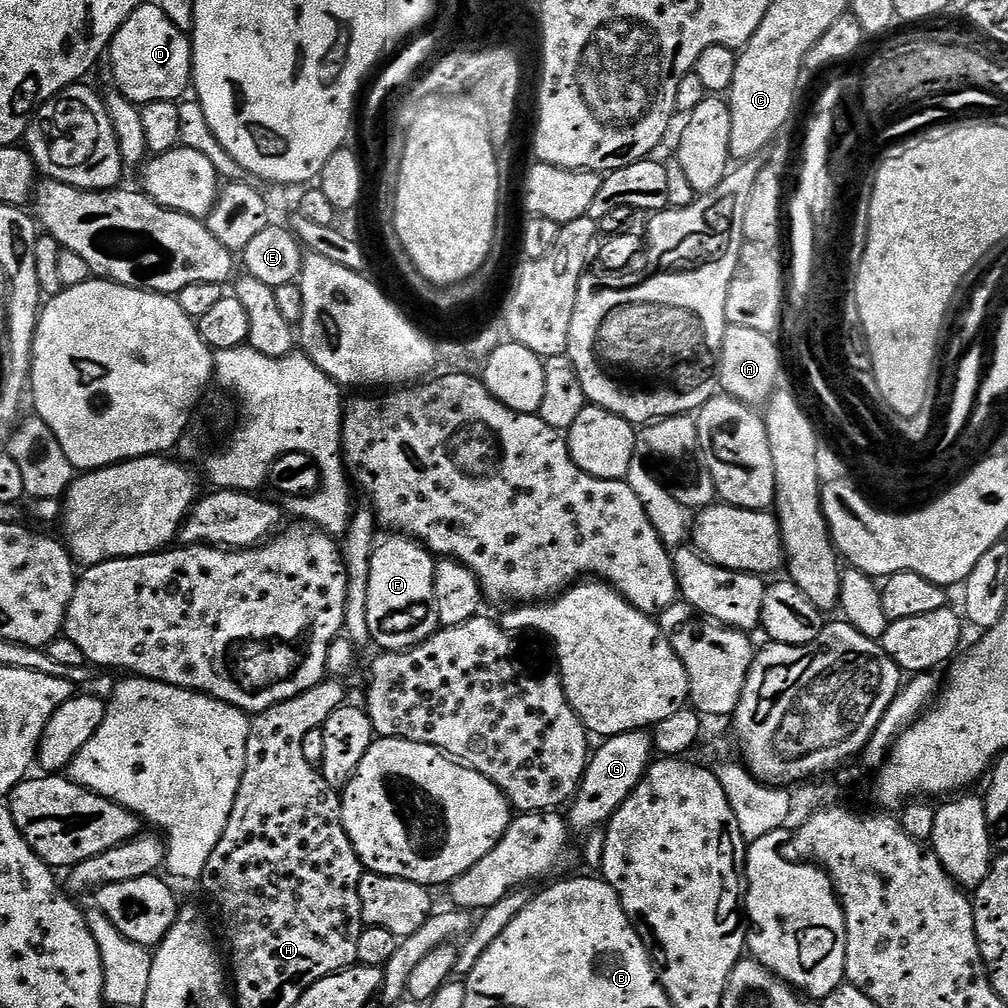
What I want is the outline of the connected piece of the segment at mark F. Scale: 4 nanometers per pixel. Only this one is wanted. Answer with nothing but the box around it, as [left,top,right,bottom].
[366,534,441,652]

